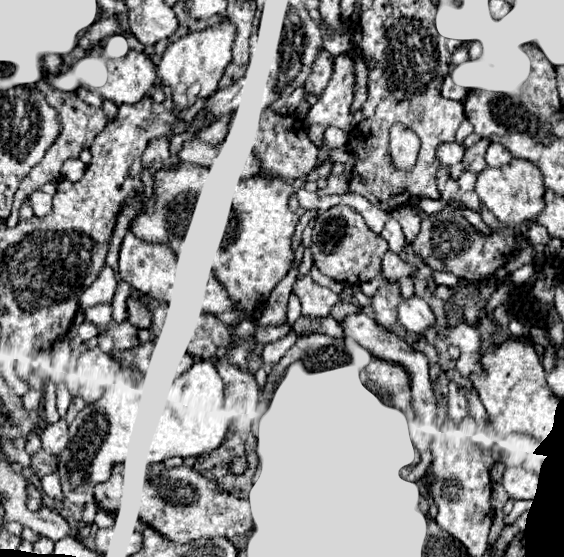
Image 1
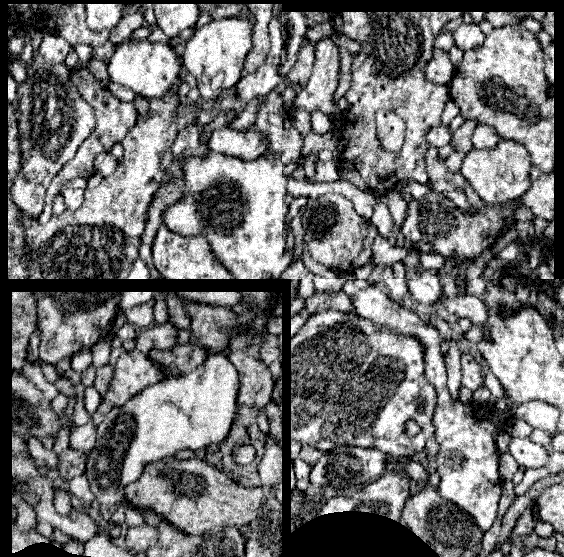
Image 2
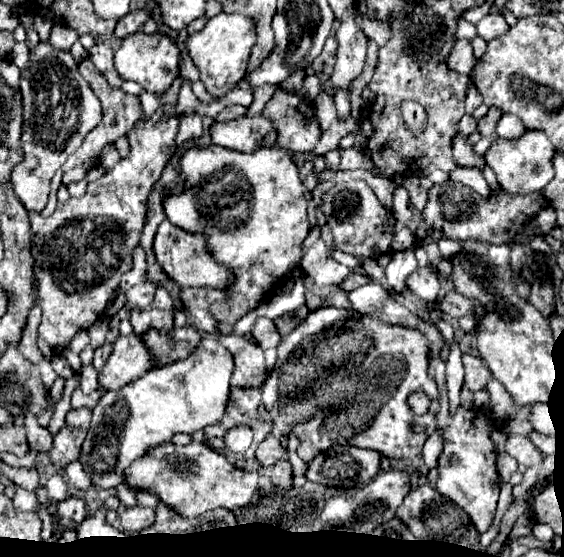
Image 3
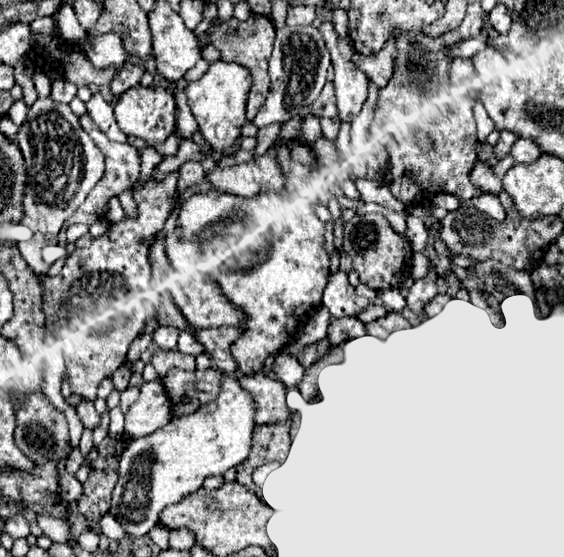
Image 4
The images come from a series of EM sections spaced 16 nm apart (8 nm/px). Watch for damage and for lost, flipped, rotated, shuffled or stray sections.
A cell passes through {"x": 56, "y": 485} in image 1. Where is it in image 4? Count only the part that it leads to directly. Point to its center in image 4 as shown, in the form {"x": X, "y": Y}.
{"x": 108, "y": 524}

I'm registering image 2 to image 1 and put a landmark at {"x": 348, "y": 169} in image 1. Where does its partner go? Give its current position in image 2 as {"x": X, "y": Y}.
{"x": 336, "y": 156}

